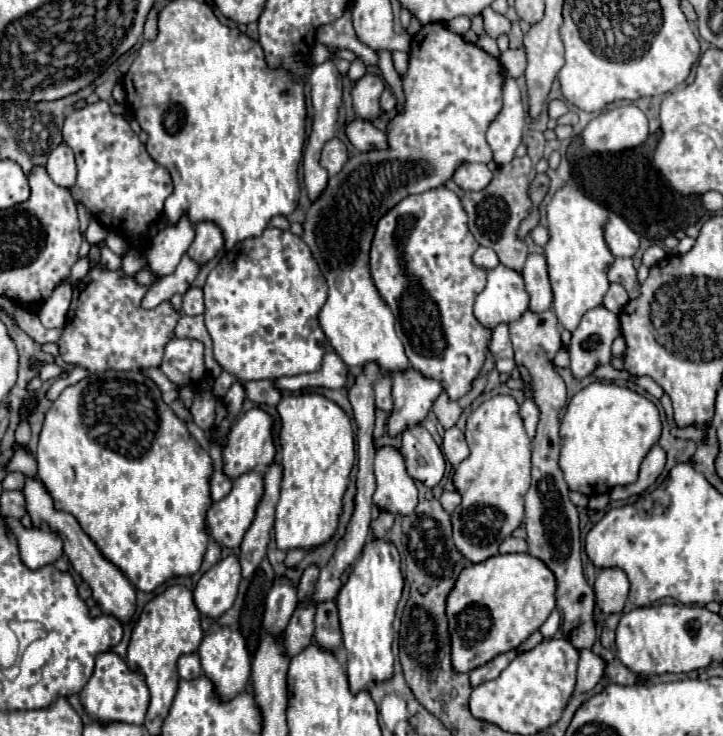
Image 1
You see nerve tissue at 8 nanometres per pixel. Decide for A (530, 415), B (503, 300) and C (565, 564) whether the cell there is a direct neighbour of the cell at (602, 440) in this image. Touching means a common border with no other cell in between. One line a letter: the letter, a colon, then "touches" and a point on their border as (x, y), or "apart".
A: apart
B: apart
C: touches (559, 446)

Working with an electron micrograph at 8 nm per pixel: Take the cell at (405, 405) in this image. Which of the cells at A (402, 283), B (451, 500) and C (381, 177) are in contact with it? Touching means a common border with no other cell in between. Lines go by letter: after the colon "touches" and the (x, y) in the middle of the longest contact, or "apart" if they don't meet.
A: touches (426, 376)
B: apart
C: touches (401, 372)

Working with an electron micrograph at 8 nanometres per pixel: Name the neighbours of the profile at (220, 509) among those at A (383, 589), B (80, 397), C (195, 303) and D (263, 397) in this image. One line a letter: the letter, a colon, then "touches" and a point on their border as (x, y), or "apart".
A: apart
B: touches (205, 521)
C: apart
D: apart

